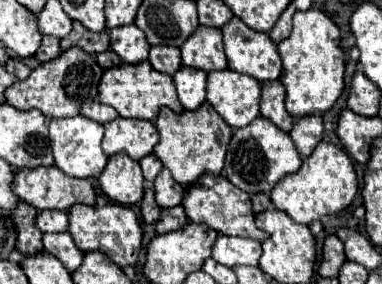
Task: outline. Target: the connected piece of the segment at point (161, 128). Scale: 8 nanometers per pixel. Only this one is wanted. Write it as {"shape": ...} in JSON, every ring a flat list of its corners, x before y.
{"shape":[[204,103,196,111,184,113,174,113,172,109,164,107,156,117,156,129,160,133,160,143,156,145,154,153,180,185,190,187,190,183,198,181,204,173,218,175,222,171,224,155,232,139,232,129,214,111,214,107,210,107,210,103]]}

